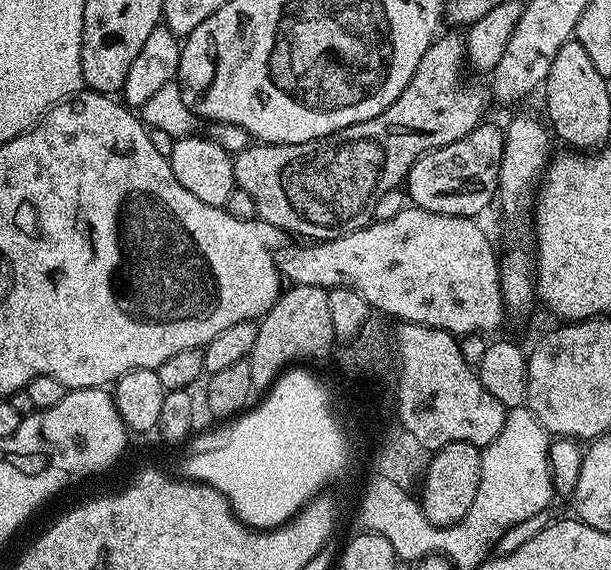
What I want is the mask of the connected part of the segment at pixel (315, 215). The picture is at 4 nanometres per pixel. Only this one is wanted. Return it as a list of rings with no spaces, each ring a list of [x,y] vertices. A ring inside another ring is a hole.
[[[452,32],[449,36],[441,35],[434,40],[428,53],[422,58],[420,68],[412,76],[412,81],[408,83],[407,90],[404,91],[394,104],[391,104],[387,110],[380,116],[374,117],[373,120],[365,120],[352,128],[345,128],[343,132],[331,137],[325,138],[319,142],[313,142],[307,146],[302,144],[273,144],[271,146],[256,146],[260,148],[248,148],[245,152],[235,153],[232,169],[236,175],[236,188],[244,191],[246,195],[252,199],[252,204],[256,207],[255,215],[259,217],[265,224],[272,224],[275,228],[279,228],[281,233],[288,234],[293,232],[296,236],[309,236],[307,238],[312,242],[321,242],[338,239],[339,236],[350,235],[351,232],[360,228],[365,228],[371,224],[377,215],[376,207],[380,204],[380,199],[387,194],[391,188],[396,188],[405,183],[408,175],[408,169],[412,167],[413,160],[418,154],[423,154],[429,150],[442,150],[448,144],[458,142],[462,138],[466,138],[475,128],[479,128],[485,119],[484,111],[488,108],[488,100],[490,101],[490,88],[487,83],[475,84],[472,80],[464,77],[464,68],[466,69],[466,40],[463,35],[460,36],[456,32]]]

